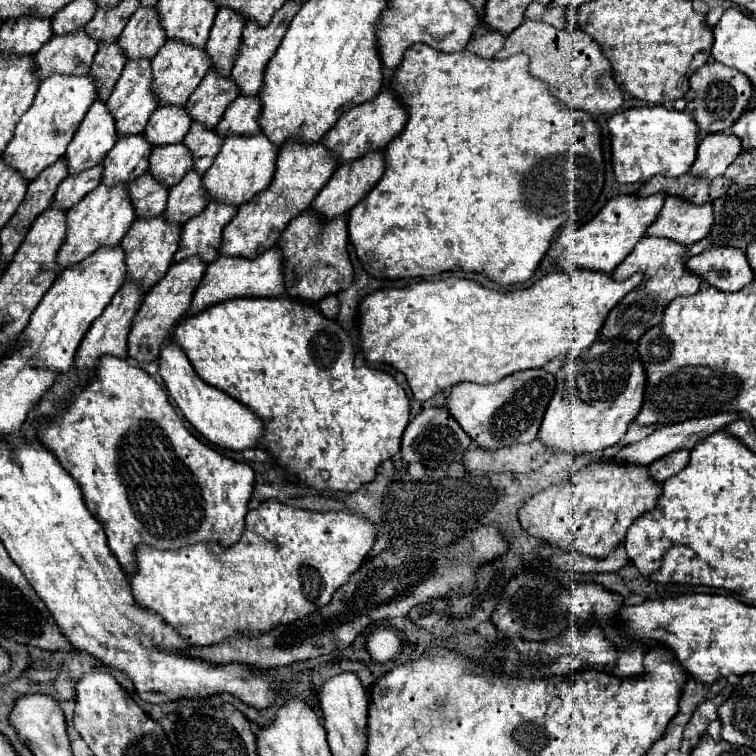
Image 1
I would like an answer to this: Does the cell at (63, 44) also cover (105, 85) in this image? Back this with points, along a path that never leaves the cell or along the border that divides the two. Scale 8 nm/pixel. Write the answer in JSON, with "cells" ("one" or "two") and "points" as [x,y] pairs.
{"cells":"two","points":[[90,72],[91,65],[93,64],[93,59],[97,54],[99,42]]}

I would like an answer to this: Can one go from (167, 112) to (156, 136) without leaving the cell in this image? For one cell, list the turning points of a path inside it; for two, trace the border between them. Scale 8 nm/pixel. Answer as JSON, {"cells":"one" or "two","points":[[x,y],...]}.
{"cells":"one","points":[[158,137]]}

